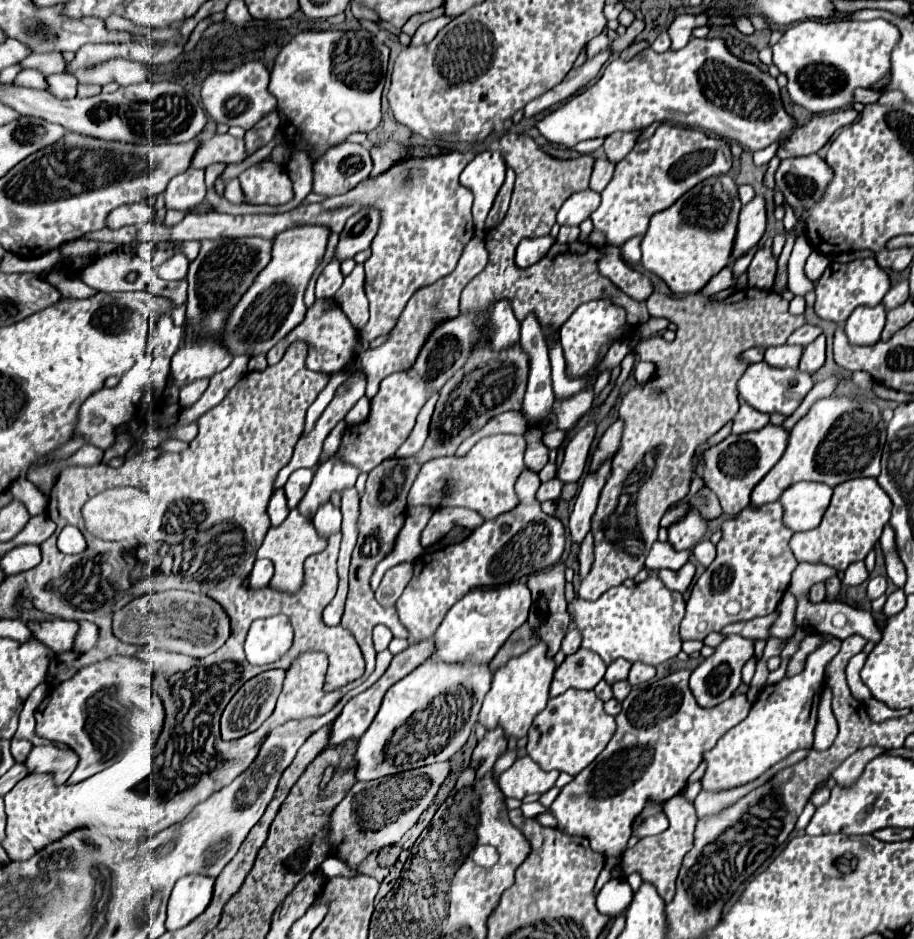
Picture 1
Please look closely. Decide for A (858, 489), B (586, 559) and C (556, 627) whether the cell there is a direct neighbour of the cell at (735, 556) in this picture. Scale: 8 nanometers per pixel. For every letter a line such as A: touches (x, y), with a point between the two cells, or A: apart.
A: touches (791, 549)
B: apart
C: apart

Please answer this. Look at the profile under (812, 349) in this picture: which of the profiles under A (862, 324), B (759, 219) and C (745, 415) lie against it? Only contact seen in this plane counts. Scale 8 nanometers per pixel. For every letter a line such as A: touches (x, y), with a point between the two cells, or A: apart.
A: apart
B: apart
C: apart

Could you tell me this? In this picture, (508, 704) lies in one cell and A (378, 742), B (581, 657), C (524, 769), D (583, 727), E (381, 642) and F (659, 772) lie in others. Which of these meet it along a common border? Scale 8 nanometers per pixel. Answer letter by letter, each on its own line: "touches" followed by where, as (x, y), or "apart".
A: touches (483, 698)
B: touches (551, 682)
C: apart
D: touches (536, 715)
E: apart
F: apart

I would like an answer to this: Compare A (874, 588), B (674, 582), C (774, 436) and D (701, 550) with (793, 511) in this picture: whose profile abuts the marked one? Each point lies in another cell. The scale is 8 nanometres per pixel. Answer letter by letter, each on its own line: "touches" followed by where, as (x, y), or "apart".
A: apart
B: apart
C: apart
D: apart

